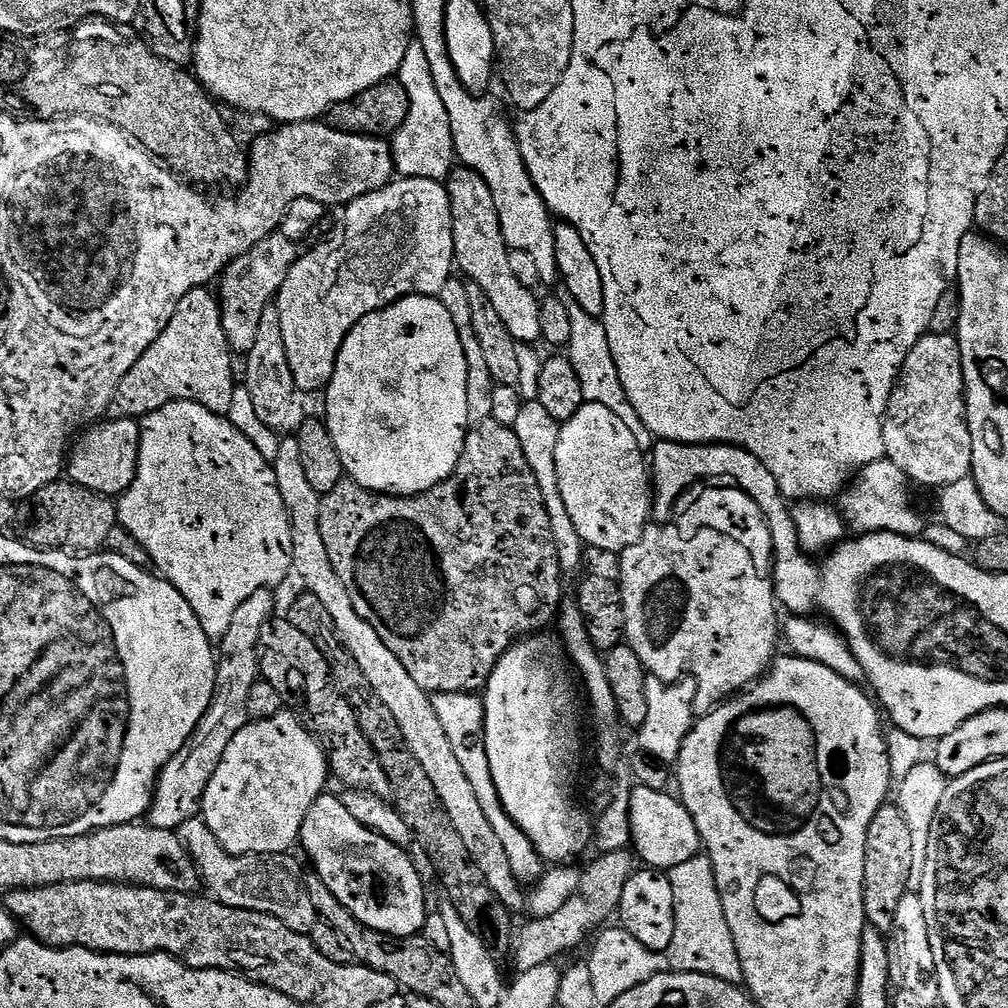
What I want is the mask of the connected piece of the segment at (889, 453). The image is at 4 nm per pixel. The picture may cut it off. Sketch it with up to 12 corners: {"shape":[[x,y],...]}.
{"shape":[[955,335],[908,351],[884,454],[939,490],[974,467]]}

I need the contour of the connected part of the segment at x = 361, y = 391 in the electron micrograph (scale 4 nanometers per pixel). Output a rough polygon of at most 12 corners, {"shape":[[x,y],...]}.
{"shape":[[403,296],[344,337],[322,416],[345,473],[417,496],[458,466],[468,359]]}

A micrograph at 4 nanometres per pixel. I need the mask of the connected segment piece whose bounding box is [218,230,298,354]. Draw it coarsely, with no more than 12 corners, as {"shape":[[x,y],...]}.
{"shape":[[280,231],[224,265],[220,325],[233,353],[257,347],[297,241]]}

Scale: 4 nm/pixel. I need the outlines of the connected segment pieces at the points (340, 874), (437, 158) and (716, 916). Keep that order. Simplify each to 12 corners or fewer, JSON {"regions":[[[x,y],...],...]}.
{"regions":[[[308,807],[299,847],[358,922],[393,938],[424,924],[400,844],[346,810]],[[423,48],[398,73],[408,117],[390,140],[404,178],[447,181],[452,131]],[[707,855],[671,868],[667,963],[744,979]]]}

